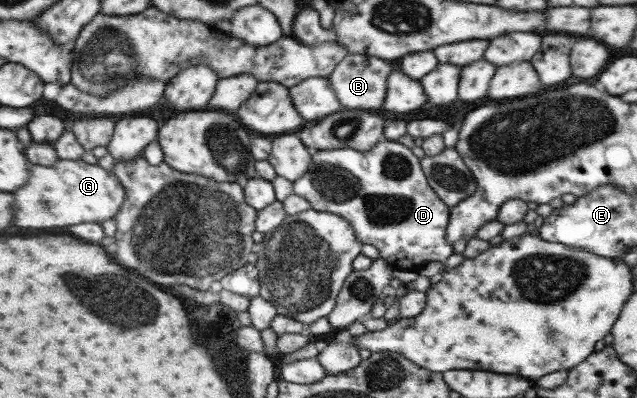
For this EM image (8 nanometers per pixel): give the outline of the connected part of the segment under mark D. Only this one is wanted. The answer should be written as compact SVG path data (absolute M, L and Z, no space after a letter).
M397 141L377 142L371 152L313 150L307 174L293 186L294 193L306 198L312 209L332 212L352 223L357 238L377 248L380 258L390 265L397 260L443 263L458 249L445 241L450 208L429 188L417 158Z

